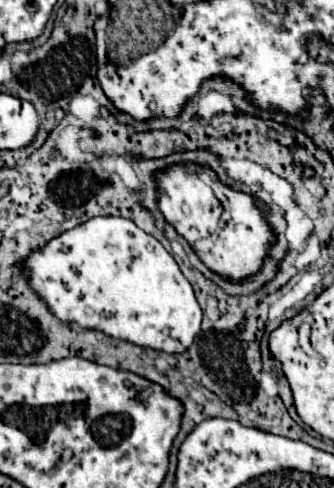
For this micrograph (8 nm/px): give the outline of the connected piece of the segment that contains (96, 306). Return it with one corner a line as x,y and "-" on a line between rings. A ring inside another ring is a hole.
93,217
47,241
45,251
41,247
29,253
21,269
27,271
31,291
63,323
75,323
81,329
95,329
109,337
165,353
187,351
193,339
199,335
203,311
193,295
191,283
183,277
171,253
167,253
167,249
155,237
141,231
133,221
117,221
117,217

